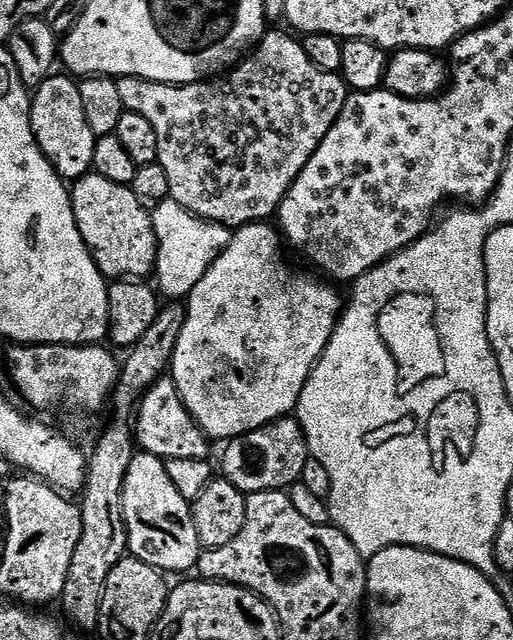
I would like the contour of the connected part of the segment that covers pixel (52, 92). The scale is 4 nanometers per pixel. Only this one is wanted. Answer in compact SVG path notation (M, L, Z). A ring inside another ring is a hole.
M52 75L44 79L39 84L38 89L34 90L31 97L31 130L39 144L39 150L42 151L49 159L49 163L64 182L74 183L80 177L86 177L93 169L93 151L97 140L93 127L85 120L85 106L81 104L81 91L79 90L79 81L72 79L70 76Z

